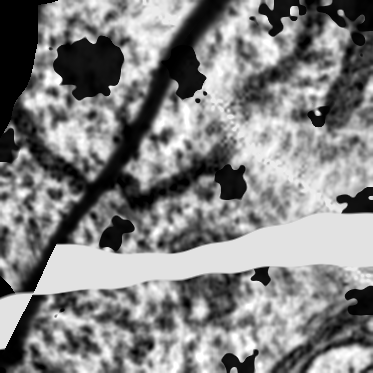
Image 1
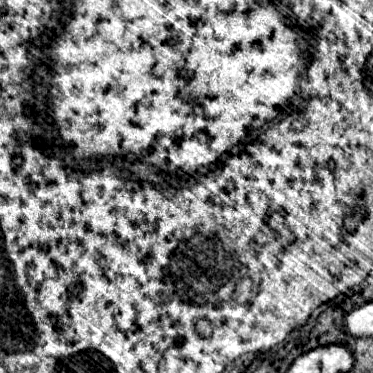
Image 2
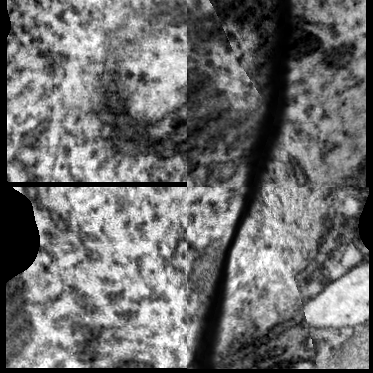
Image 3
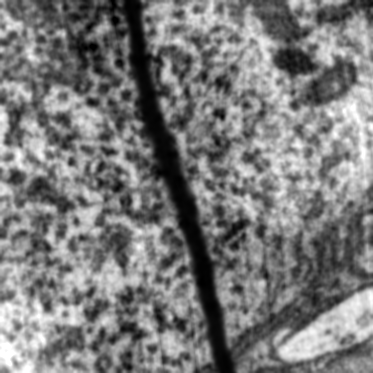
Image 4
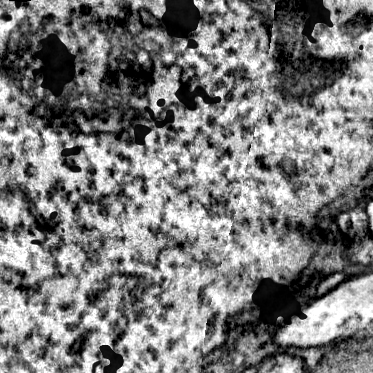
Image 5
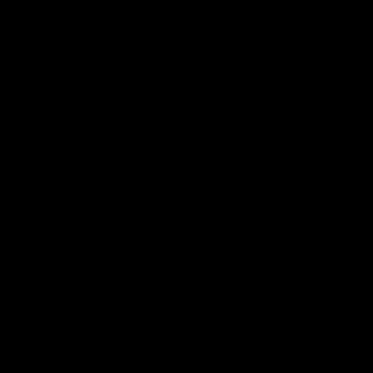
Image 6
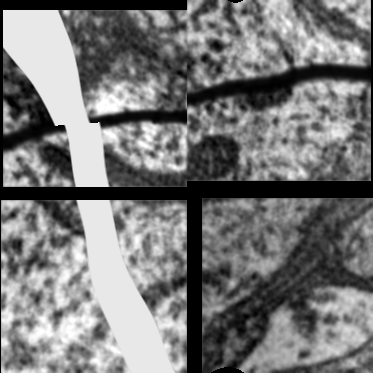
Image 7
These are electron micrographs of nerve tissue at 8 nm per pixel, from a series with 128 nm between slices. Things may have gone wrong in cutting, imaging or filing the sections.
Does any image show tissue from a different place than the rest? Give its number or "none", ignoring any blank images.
none

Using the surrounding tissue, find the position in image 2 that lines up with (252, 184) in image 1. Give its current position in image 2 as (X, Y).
(259, 206)

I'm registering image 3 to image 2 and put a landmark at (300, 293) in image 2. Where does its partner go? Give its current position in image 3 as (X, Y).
(284, 298)

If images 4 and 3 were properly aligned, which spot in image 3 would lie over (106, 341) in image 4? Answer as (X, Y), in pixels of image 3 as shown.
(122, 359)

